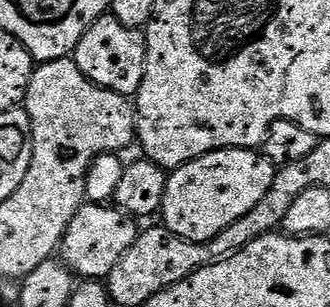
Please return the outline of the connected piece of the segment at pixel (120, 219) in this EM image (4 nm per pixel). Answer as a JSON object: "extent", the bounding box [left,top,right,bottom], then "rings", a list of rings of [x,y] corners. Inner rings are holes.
{"extent":[60,203,140,280],"rings":[[[83,203],[82,208],[72,217],[66,236],[60,244],[60,255],[75,276],[85,279],[105,280],[116,269],[116,261],[132,249],[140,234],[139,220],[117,205]]]}

